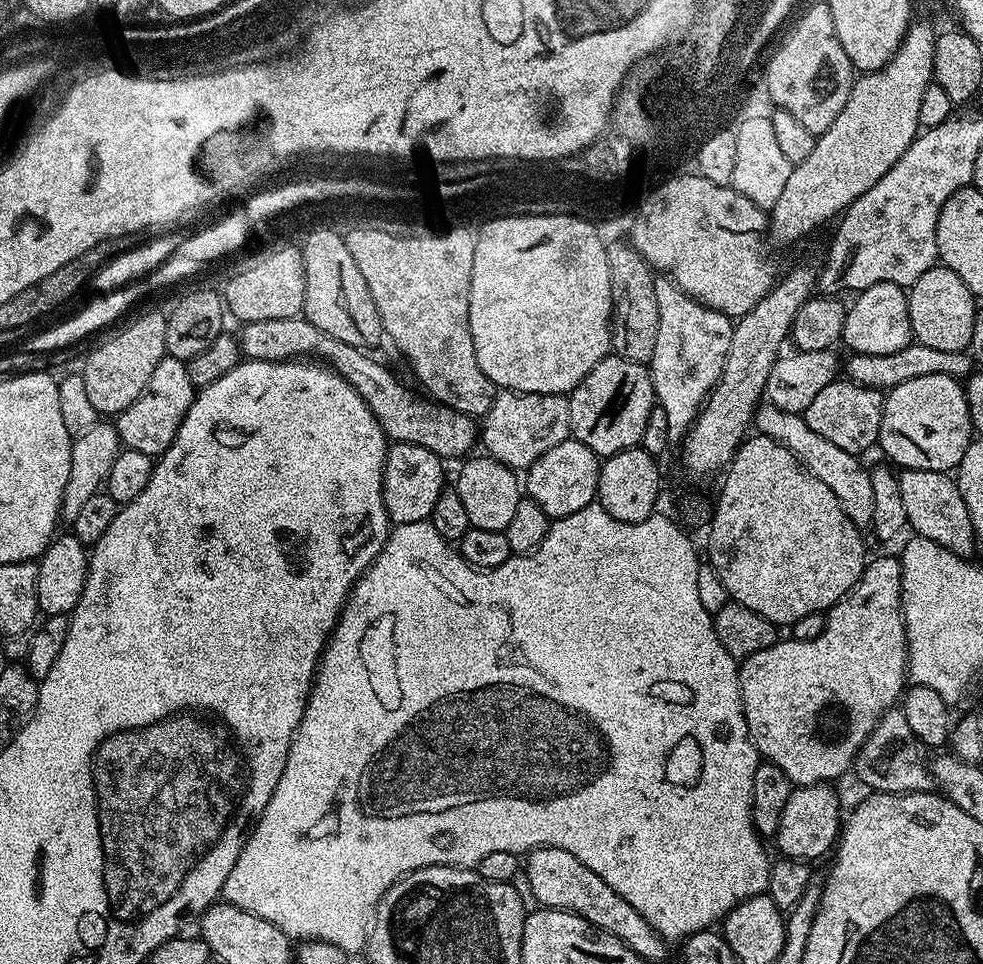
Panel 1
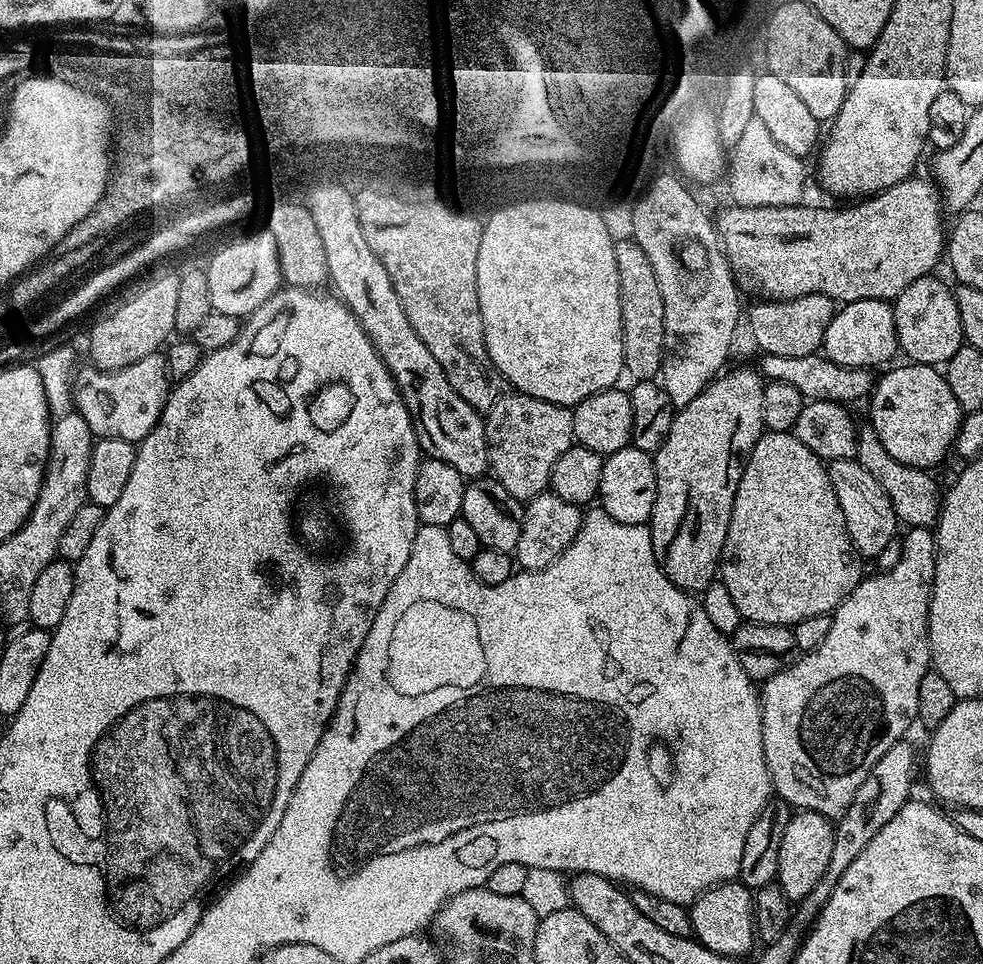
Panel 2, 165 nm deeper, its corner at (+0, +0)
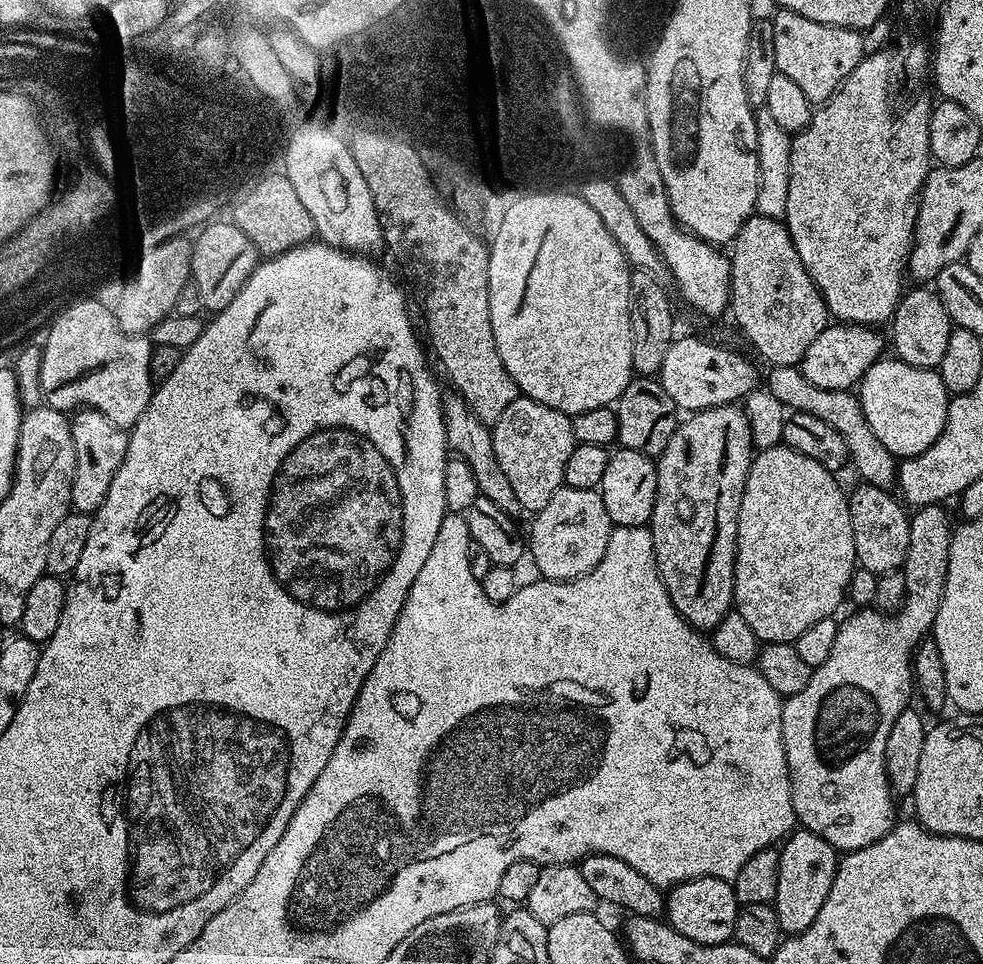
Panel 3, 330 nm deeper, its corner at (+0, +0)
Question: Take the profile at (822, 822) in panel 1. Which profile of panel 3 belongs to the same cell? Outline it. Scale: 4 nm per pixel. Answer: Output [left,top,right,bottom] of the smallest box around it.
[774,830,838,934]

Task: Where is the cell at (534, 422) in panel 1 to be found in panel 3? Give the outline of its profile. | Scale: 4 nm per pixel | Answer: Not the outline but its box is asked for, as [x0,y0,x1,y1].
[490,395,576,514]

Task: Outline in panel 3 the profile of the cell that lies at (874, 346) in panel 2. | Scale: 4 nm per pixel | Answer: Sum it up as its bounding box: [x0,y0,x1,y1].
[800,322,886,390]

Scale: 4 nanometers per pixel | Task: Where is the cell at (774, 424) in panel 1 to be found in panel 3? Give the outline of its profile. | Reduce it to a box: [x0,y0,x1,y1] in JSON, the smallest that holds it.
[850,482,910,574]

